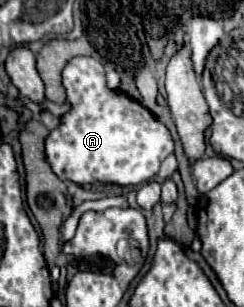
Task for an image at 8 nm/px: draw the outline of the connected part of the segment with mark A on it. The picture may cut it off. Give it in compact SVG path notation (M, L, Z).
M74 57L74 59L70 59L70 61L66 63L64 71L62 71L62 85L64 85L64 89L66 89L66 103L70 103L70 111L62 115L60 127L52 129L50 135L46 137L46 161L48 161L48 165L52 167L52 171L56 173L56 177L62 179L62 181L74 181L74 183L78 183L78 185L90 185L90 183L100 181L100 183L110 183L110 185L118 185L118 187L130 187L130 185L138 185L138 183L150 181L150 179L158 173L160 163L174 151L174 141L172 141L172 135L170 135L170 131L166 129L166 125L162 125L162 123L160 123L144 105L140 105L138 101L130 99L128 95L124 95L124 93L120 93L120 91L110 89L110 87L106 85L106 69L104 69L104 65L102 65L100 61L96 61L94 57Z

